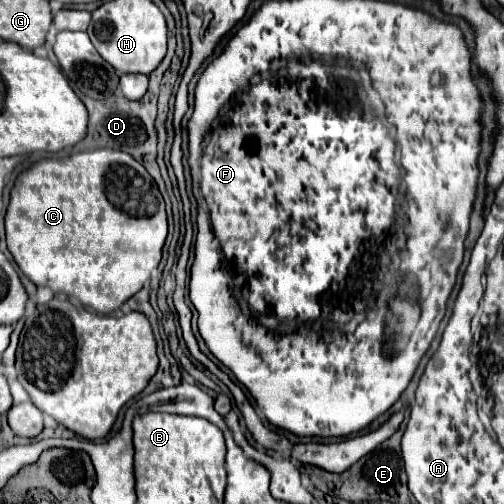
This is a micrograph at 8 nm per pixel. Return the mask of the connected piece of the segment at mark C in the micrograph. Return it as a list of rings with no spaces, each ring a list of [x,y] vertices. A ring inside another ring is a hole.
[[[108,148],[36,162],[16,178],[6,212],[6,244],[20,270],[36,286],[48,286],[56,294],[74,296],[98,314],[120,310],[144,286],[150,272],[162,260],[166,236],[164,198],[154,178],[126,152]]]

